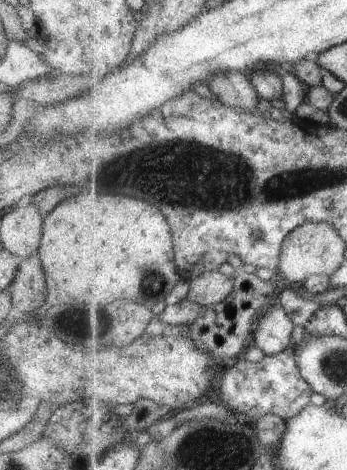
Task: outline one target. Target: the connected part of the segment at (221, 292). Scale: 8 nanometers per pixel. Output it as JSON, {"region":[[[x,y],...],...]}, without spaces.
{"region":[[[217,271],[203,273],[191,279],[187,299],[205,307],[214,306],[225,301],[234,290],[236,275],[226,276]]]}

